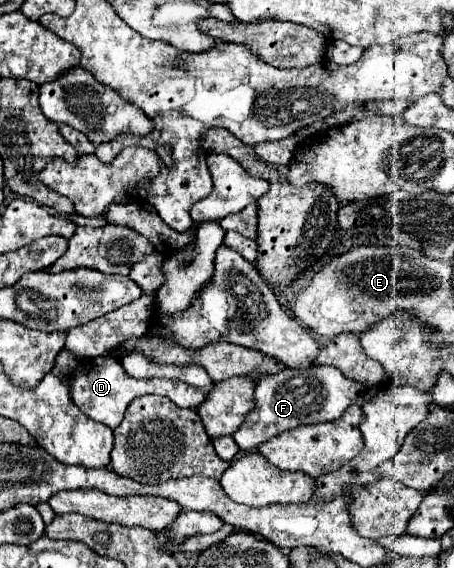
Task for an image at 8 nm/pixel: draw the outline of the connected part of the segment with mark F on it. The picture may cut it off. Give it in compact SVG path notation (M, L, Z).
M314 365L310 369L286 367L284 371L276 375L266 375L264 379L258 381L254 389L256 405L232 437L240 447L240 451L250 453L250 451L256 451L258 445L266 443L268 439L284 431L290 431L302 425L336 421L350 405L364 405L368 399L376 395L376 391L378 391L376 387L368 387L344 377L336 367L328 367L328 365L326 367Z

